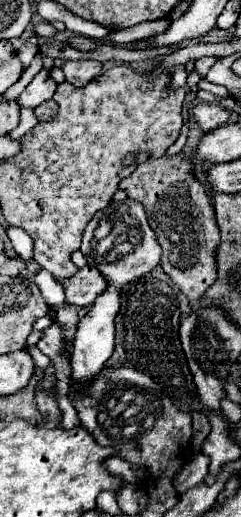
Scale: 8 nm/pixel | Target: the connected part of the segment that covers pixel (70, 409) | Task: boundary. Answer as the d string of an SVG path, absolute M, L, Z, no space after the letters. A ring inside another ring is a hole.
M64 396L64 398L58 398L58 406L62 408L63 412L62 428L70 430L80 425L76 408L70 404L70 400L68 400L66 396Z

